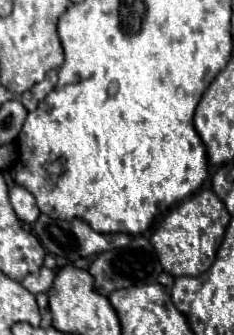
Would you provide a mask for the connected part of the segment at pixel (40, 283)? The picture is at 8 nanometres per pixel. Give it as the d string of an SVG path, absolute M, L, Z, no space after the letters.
M42 267L38 273L30 273L22 279L22 285L30 291L30 293L48 293L48 289L54 283L54 271Z

